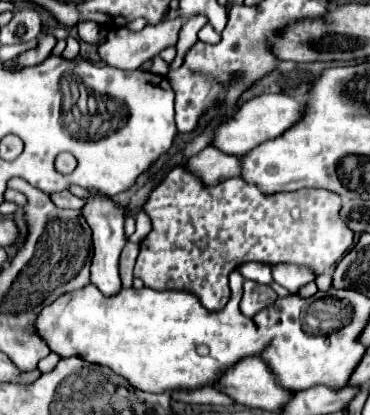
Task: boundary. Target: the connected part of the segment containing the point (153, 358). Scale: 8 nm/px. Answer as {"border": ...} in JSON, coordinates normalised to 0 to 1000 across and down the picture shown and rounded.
{"border":[[[627,653],[627,667],[622,667],[622,687],[627,687],[627,716],[616,725],[616,735],[595,749],[557,749],[541,725],[530,716],[519,716],[514,706],[492,706],[492,701],[422,701],[422,696],[400,696],[400,692],[384,692],[384,696],[330,696],[319,701],[314,711],[276,711],[270,696],[259,687],[232,687],[222,696],[205,696],[205,701],[189,701],[189,706],[173,706],[162,711],[141,735],[119,740],[103,764],[97,764],[97,793],[108,802],[108,812],[124,822],[124,831],[135,836],[141,851],[162,855],[168,865],[178,860],[216,860],[238,875],[259,875],[259,880],[281,880],[292,889],[303,889],[314,904],[330,904],[351,928],[362,928],[368,937],[378,942],[405,942],[405,947],[443,947],[449,937],[454,942],[470,942],[470,937],[530,937],[530,933],[546,933],[546,928],[573,928],[573,918],[589,908],[589,899],[600,899],[605,889],[627,884],[627,875],[670,860],[670,855],[697,855],[708,841],[714,841],[714,827],[724,827],[724,817],[735,817],[730,802],[708,802],[697,798],[697,788],[659,759],[649,759],[649,745],[643,745],[643,730],[649,730],[649,701],[654,701],[654,682],[659,682],[659,667],[643,658],[643,653]]]}

